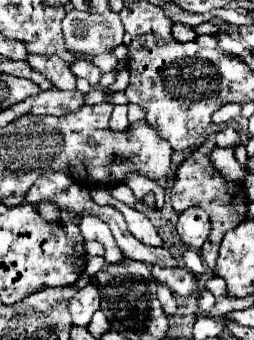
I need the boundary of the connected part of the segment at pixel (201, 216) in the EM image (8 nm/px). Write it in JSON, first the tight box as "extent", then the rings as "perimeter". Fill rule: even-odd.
{"extent":[177,206,209,250],"perimeter":[[[191,206],[187,208],[183,214],[179,214],[177,220],[177,234],[183,240],[183,244],[187,244],[193,250],[199,250],[203,246],[203,242],[209,236],[209,218],[203,210],[199,210],[199,206]]]}

